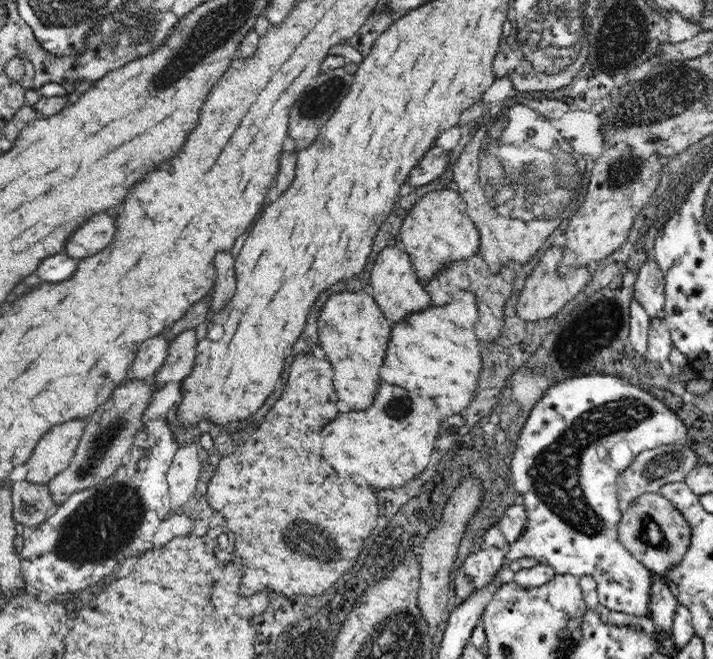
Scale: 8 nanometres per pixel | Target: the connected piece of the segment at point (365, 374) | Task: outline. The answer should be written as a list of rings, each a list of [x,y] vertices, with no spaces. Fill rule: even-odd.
[[[364,290],[342,291],[328,298],[318,318],[319,346],[334,369],[333,382],[338,398],[352,410],[366,410],[380,386],[380,366],[390,344],[390,322],[374,297]]]

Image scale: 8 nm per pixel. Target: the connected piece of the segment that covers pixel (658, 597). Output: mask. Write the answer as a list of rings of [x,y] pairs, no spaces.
[[[650,571],[650,575],[652,575],[652,588],[650,588],[650,615],[648,616],[656,627],[660,627],[662,631],[666,633],[671,632],[671,628],[673,627],[673,620],[676,608],[679,606],[679,602],[677,598],[672,594],[672,591],[669,589],[669,586],[665,583],[664,578],[658,574],[653,574]]]

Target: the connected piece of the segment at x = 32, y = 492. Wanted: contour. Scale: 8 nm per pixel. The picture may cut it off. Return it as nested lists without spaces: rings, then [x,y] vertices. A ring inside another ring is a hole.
[[[26,479],[13,482],[11,499],[14,520],[23,526],[40,525],[59,507],[50,495],[48,484],[32,483]]]

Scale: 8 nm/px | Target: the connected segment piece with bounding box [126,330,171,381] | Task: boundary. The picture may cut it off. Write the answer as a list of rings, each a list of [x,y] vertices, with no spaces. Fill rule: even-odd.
[[[166,331],[162,334],[146,340],[140,350],[138,350],[138,356],[136,356],[136,362],[132,363],[130,370],[128,370],[127,380],[146,380],[153,376],[153,374],[160,369],[160,366],[164,364],[166,356],[168,356],[169,342],[166,337]]]

